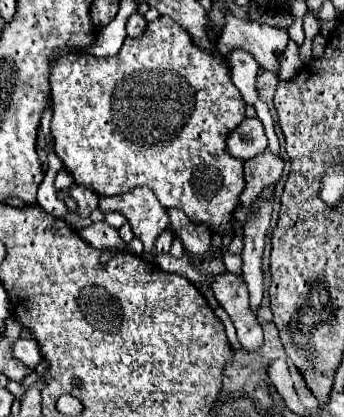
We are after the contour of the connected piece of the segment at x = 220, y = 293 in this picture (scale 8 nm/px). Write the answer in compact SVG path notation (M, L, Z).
M218 274L218 280L212 282L212 292L220 306L230 314L240 344L248 350L256 350L262 344L262 328L248 306L248 290L242 274Z

